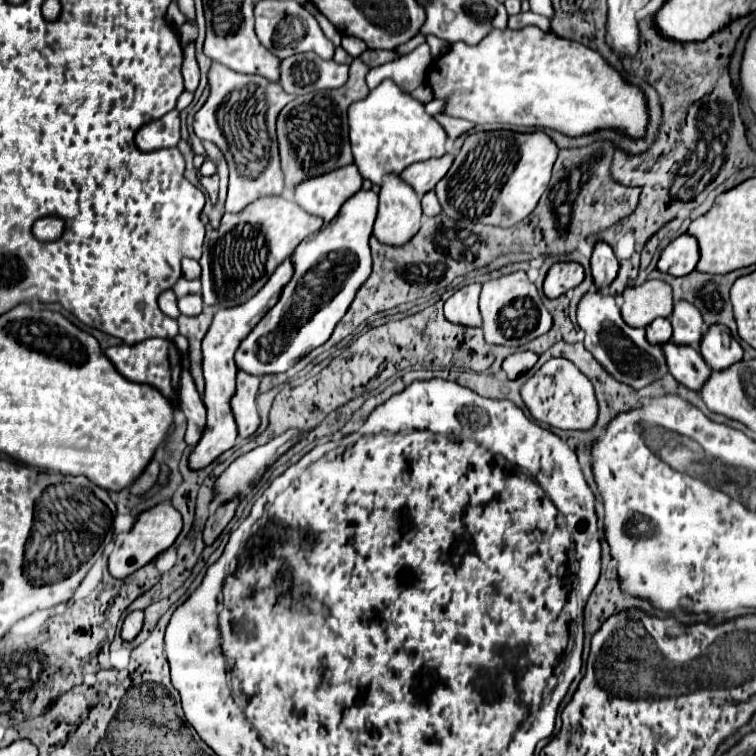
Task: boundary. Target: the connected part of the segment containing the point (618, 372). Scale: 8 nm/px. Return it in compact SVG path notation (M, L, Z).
M591 289L579 303L577 323L585 331L585 349L619 383L625 383L633 389L641 389L657 379L663 379L669 373L663 347L649 345L645 339L645 329L629 327L621 319L619 307L611 295L605 295L603 291Z

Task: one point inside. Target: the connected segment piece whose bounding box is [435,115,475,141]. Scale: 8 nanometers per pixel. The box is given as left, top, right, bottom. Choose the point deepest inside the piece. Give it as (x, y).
(455, 128)

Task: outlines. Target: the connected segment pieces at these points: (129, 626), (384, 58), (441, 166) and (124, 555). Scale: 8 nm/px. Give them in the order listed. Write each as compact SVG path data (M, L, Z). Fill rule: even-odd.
M133 611L125 617L125 623L123 623L123 629L121 629L121 637L125 641L133 641L139 631L143 627L143 611Z
M367 49L361 59L369 65L369 67L377 67L377 65L383 65L383 63L389 63L393 59L399 59L401 55L397 51L381 51L381 49Z
M445 155L445 157L439 157L439 159L421 161L421 163L413 163L399 177L405 183L409 183L409 187L413 187L413 191L419 197L423 197L425 193L433 191L435 185L445 177L445 173L449 171L451 163L453 163L451 155Z
M159 503L139 515L135 525L129 531L123 531L115 537L113 553L109 555L109 571L113 577L123 579L131 575L133 571L147 565L151 559L155 559L159 553L163 553L167 547L171 547L181 533L181 513L171 503Z

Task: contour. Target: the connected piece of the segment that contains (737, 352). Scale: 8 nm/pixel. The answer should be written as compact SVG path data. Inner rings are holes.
M713 325L713 327L709 327L709 331L707 331L707 333L703 335L703 339L701 339L701 355L703 355L703 359L707 361L707 365L709 365L713 371L723 371L723 369L727 369L727 367L731 367L733 363L739 363L739 361L743 359L743 349L741 349L741 345L731 337L729 329L719 327L719 325Z

